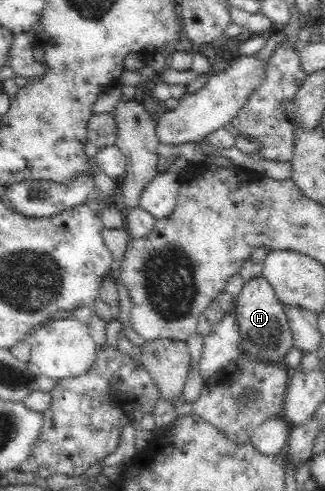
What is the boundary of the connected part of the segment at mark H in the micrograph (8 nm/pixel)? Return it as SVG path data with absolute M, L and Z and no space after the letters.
M262 274L244 282L241 293L235 299L235 317L239 326L241 351L262 362L282 364L286 354L293 348L293 334L284 305Z

